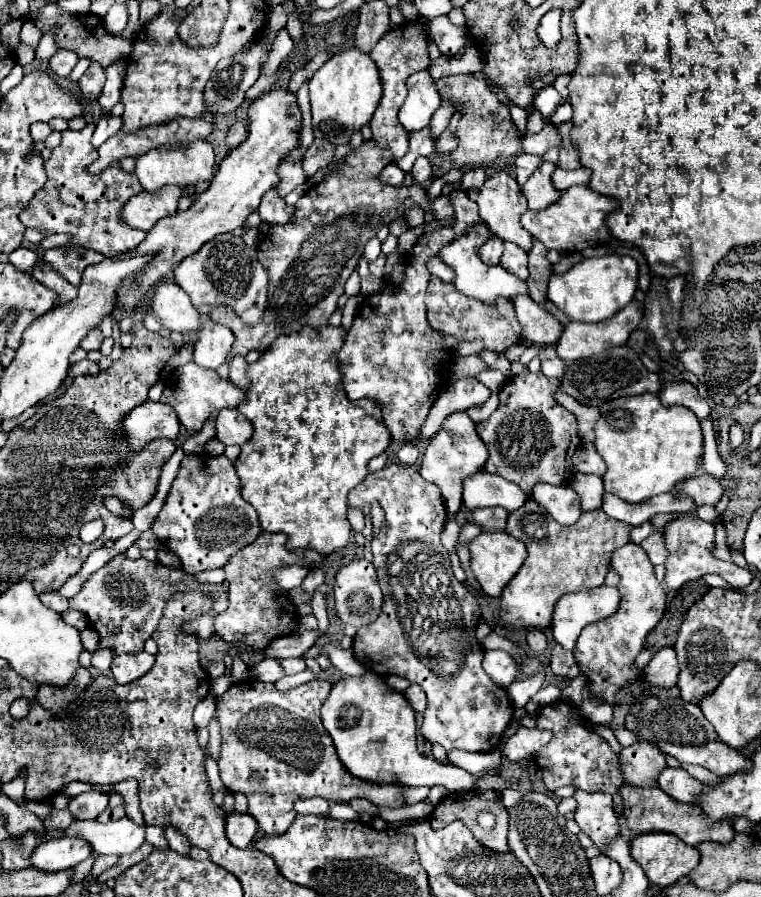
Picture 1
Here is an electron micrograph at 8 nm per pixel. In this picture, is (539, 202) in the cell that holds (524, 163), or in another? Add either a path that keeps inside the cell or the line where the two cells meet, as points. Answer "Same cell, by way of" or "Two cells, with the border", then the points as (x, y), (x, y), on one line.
Two cells, with the border (521, 187), (524, 186), (532, 174), (535, 174), (535, 171), (541, 166), (541, 161), (543, 161)

